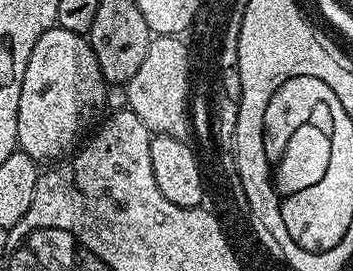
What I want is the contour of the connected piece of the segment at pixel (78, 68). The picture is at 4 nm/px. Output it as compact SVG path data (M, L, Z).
M54 25L51 30L44 32L44 36L40 36L40 40L36 40L32 56L28 60L28 68L24 68L18 105L17 149L23 150L28 157L39 164L65 159L83 141L82 133L99 121L98 113L106 106L107 89L108 83L100 72L100 64L96 64L96 56L89 41L81 34L68 32Z

